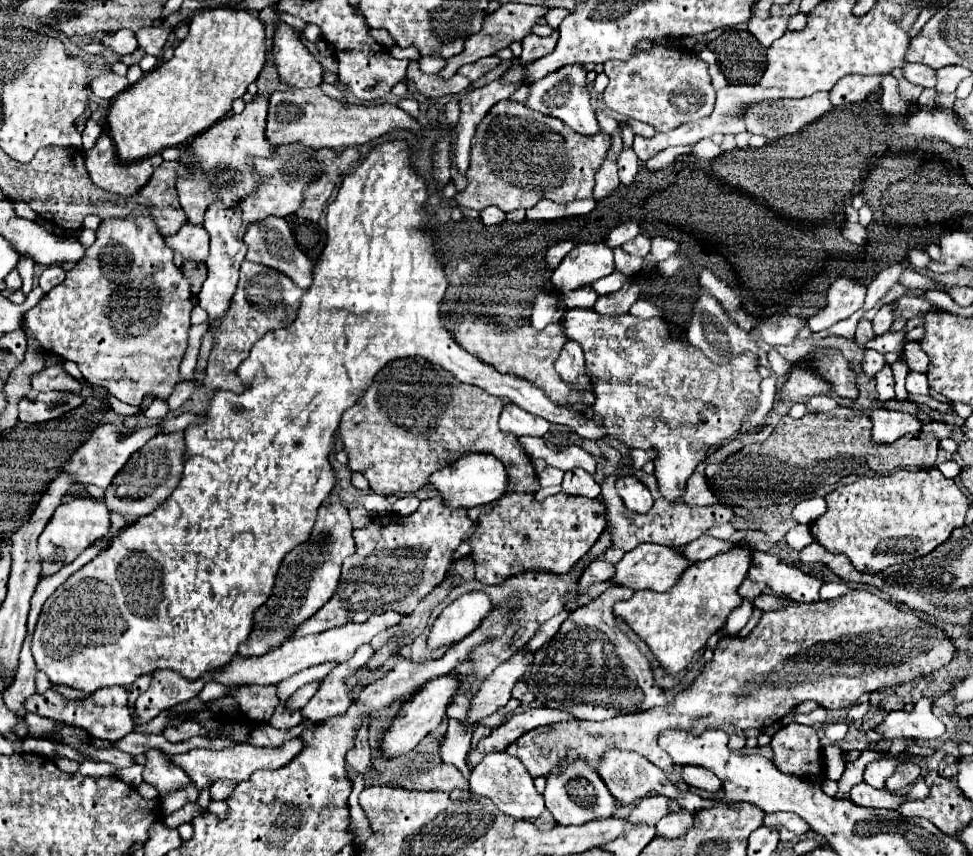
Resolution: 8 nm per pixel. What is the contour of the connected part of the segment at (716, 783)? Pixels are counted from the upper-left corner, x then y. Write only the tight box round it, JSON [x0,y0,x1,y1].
[680,766,722,794]

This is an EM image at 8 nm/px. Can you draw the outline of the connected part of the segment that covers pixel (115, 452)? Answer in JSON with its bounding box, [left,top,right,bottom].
[62,424,162,490]

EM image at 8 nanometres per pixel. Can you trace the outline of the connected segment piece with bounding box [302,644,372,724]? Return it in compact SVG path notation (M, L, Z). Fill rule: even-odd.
M366 644L362 646L348 662L338 664L320 684L318 692L312 696L312 700L302 708L302 716L314 720L316 724L324 724L326 720L334 716L346 714L348 706L352 704L352 698L346 690L346 678L352 674L352 670L358 670L366 664L370 658L372 648Z

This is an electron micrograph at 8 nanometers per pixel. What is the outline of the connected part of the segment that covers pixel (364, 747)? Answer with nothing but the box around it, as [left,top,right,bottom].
[346,722,374,774]

